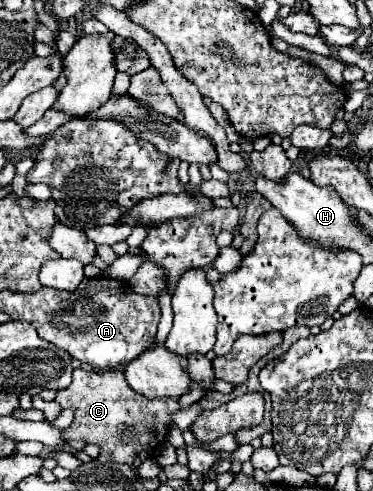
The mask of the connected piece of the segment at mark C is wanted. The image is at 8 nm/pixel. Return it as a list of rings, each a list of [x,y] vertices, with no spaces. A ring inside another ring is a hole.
[[[73,370],[73,382],[69,388],[57,390],[55,402],[61,408],[75,408],[75,420],[65,430],[65,440],[83,440],[99,444],[101,448],[101,464],[115,460],[115,462],[133,462],[135,456],[143,450],[153,450],[159,444],[159,438],[167,438],[173,424],[173,412],[179,412],[179,398],[177,400],[161,400],[161,398],[147,398],[139,392],[133,392],[123,376],[123,370]],[[121,426],[135,426],[137,436],[133,442],[123,444],[117,438],[117,428]]]

